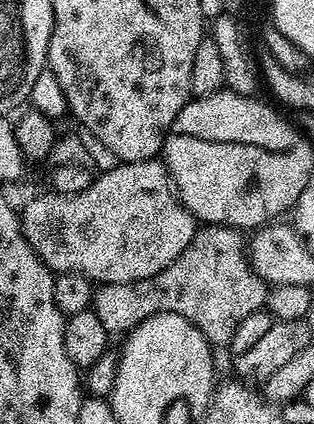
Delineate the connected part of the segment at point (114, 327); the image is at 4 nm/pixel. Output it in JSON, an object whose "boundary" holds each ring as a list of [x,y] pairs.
{"boundary":[[[200,226],[191,244],[181,253],[181,257],[177,257],[173,265],[161,269],[161,273],[132,283],[105,283],[96,286],[91,296],[90,310],[94,311],[100,319],[101,325],[105,325],[108,336],[111,337],[126,336],[137,325],[141,325],[141,321],[154,315],[177,313],[185,317],[185,321],[192,323],[207,338],[208,343],[230,344],[241,321],[264,310],[269,290],[268,284],[264,283],[263,278],[251,267],[249,251],[245,246],[245,235],[244,239],[243,235],[242,230],[234,227]]]}

